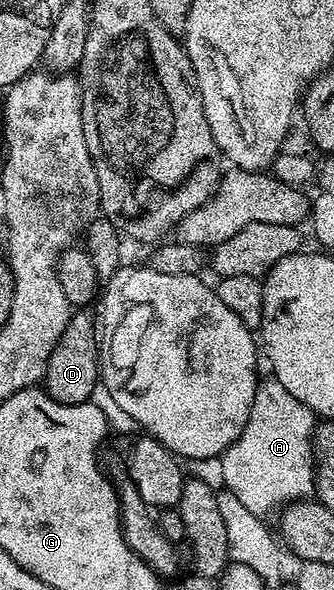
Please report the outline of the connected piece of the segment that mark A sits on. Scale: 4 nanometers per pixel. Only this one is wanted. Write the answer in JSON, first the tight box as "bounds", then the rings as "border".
{"bounds":[220,376,317,518],"border":[[[274,376],[266,377],[256,383],[249,419],[241,436],[220,457],[225,488],[233,492],[248,510],[262,518],[314,493],[311,438],[317,424],[313,410]]]}

